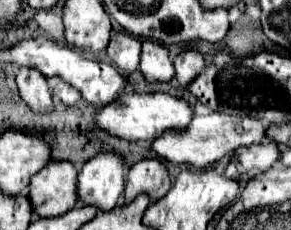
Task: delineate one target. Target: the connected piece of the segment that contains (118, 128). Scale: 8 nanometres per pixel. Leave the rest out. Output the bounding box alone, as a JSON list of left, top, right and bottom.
[94,94,194,142]

